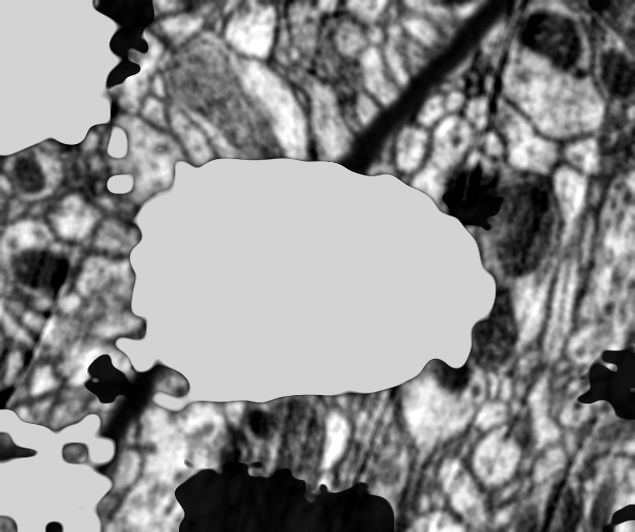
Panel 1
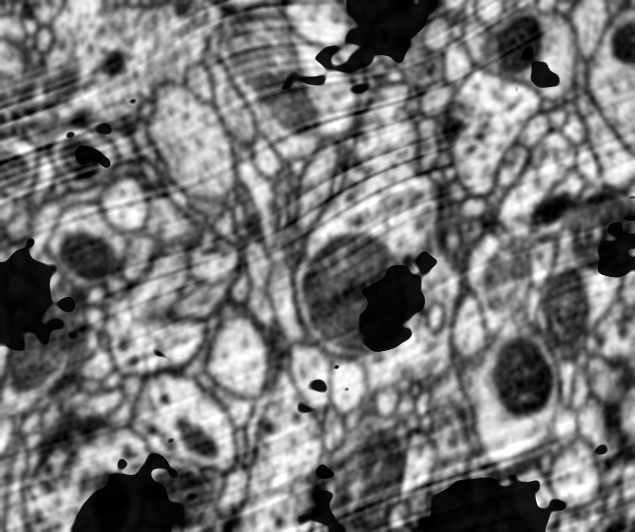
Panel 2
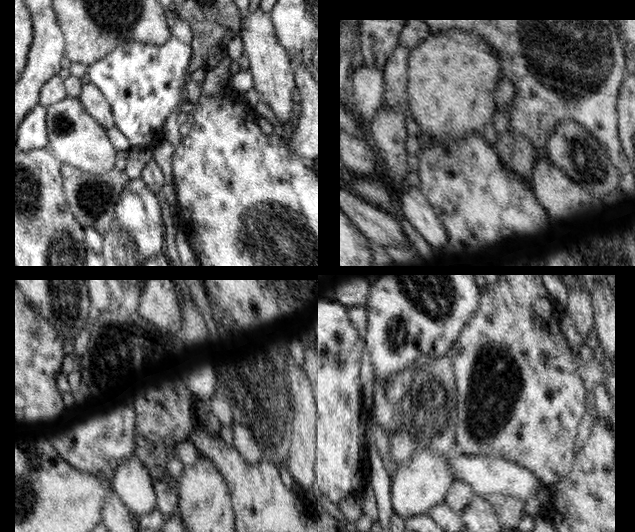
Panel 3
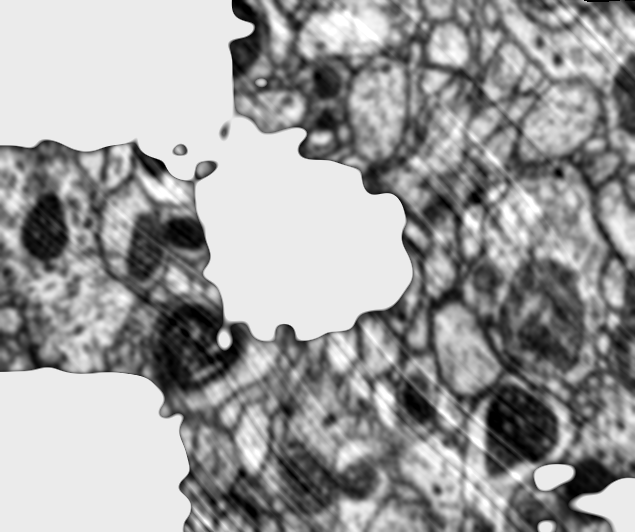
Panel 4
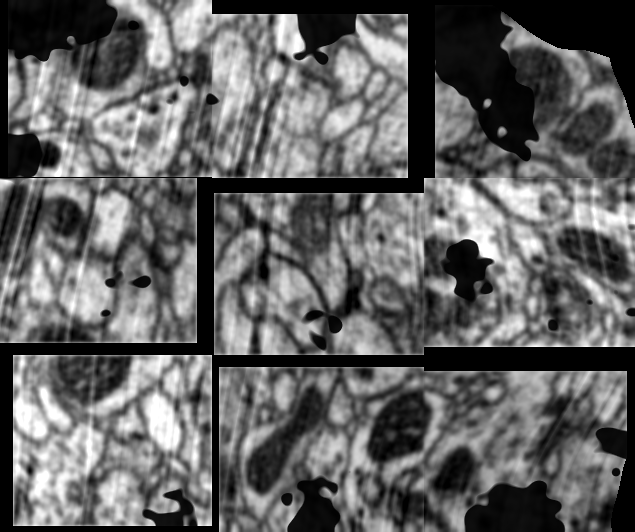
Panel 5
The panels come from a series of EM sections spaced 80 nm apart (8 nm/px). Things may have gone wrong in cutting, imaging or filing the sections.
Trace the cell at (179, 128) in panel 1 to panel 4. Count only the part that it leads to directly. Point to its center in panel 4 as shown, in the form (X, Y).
(502, 73)

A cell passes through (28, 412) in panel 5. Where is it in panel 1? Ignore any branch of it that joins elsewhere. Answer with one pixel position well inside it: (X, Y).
(495, 459)

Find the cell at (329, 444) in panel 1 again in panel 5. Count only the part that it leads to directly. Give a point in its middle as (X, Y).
(160, 415)

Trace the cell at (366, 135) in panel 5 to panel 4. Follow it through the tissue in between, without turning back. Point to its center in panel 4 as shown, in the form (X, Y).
(496, 152)

